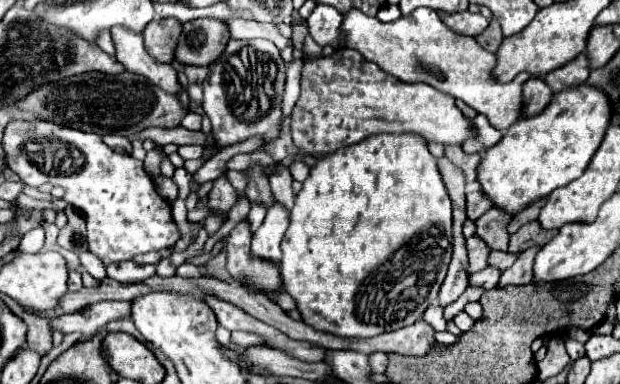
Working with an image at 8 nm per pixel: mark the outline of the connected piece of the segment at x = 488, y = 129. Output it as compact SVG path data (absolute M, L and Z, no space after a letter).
M476 115L472 119L472 131L474 131L474 135L462 143L464 153L480 153L482 149L496 145L502 137L502 133L498 129L494 129L484 115Z

